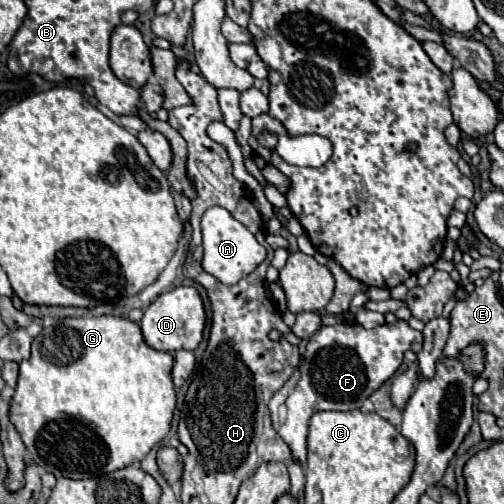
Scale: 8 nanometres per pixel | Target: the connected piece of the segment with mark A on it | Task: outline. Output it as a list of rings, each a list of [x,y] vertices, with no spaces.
[[[217,206],[209,208],[201,218],[201,232],[203,232],[203,248],[205,248],[203,268],[223,284],[237,284],[241,278],[251,274],[265,260],[265,248],[227,210],[221,210]]]

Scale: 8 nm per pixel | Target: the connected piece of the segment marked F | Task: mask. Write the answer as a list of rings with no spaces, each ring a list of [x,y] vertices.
[[[405,320],[373,330],[365,330],[361,324],[335,324],[313,334],[301,364],[269,402],[273,428],[289,444],[293,458],[301,464],[307,460],[309,418],[315,412],[361,408],[365,398],[397,372],[403,362],[403,352],[421,350],[421,346],[423,334],[413,330]]]

